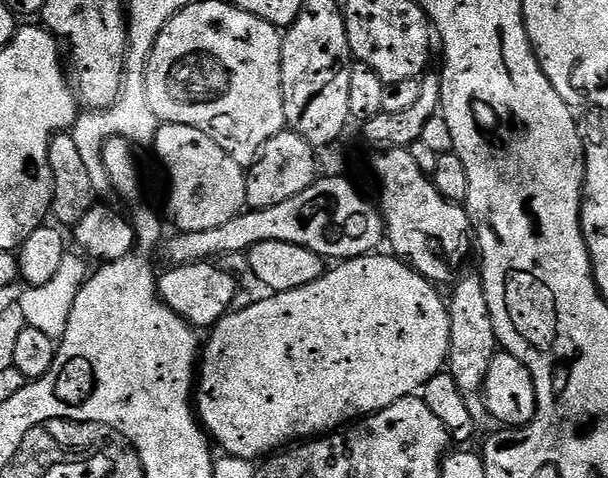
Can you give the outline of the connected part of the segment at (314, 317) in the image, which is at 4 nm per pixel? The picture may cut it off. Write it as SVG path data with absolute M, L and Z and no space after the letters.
M368 255L355 257L351 261L340 261L334 266L335 270L332 273L331 270L324 272L323 276L305 287L297 287L284 293L271 293L264 301L255 301L244 309L236 308L228 312L227 316L220 319L210 330L211 338L208 341L206 338L201 349L201 360L197 366L197 392L193 401L197 406L199 424L209 434L210 440L218 448L219 445L223 448L222 452L226 456L255 461L264 455L274 454L292 443L326 435L356 419L379 413L401 399L418 394L423 386L429 383L429 379L433 379L433 375L444 372L449 351L449 315L444 294L442 297L435 290L438 288L411 268L406 261L400 261L394 255L379 256Z

